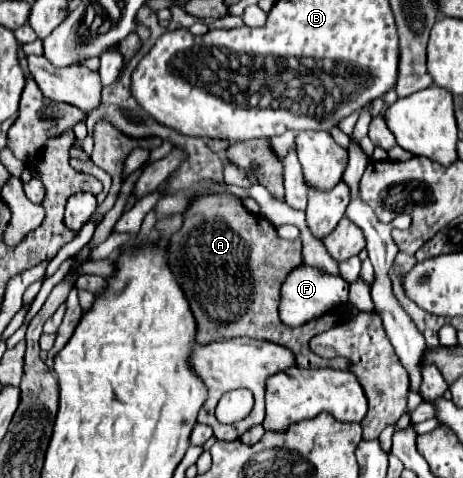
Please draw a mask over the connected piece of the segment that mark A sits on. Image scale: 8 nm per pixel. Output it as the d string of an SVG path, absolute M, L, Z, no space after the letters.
M230 192L198 196L184 214L184 226L170 238L168 244L170 268L186 292L198 324L196 340L200 344L210 344L220 338L250 336L290 348L300 368L350 370L350 360L320 358L308 348L308 340L312 336L342 322L336 310L298 328L286 326L278 316L280 284L294 268L292 258L280 260L280 250L296 250L300 246L300 240L290 242L280 238L272 222L248 212Z

